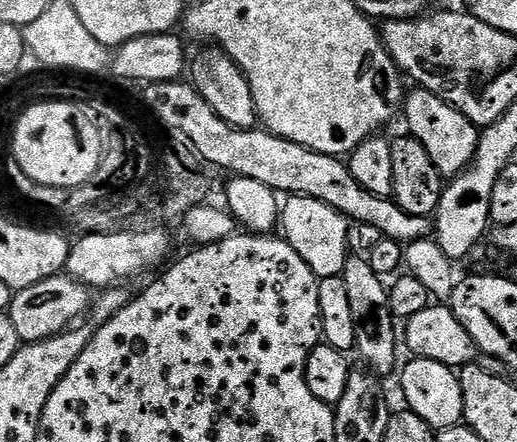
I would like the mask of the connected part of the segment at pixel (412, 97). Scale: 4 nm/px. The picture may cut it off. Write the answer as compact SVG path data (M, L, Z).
M418 86L412 89L412 92L410 89L406 93L401 109L402 115L404 117L407 115L406 131L414 140L421 142L421 146L425 146L425 150L433 158L433 164L443 177L454 178L461 175L471 167L472 160L477 154L481 129L473 122L469 122L469 118L465 118L461 110L437 98L437 94Z

